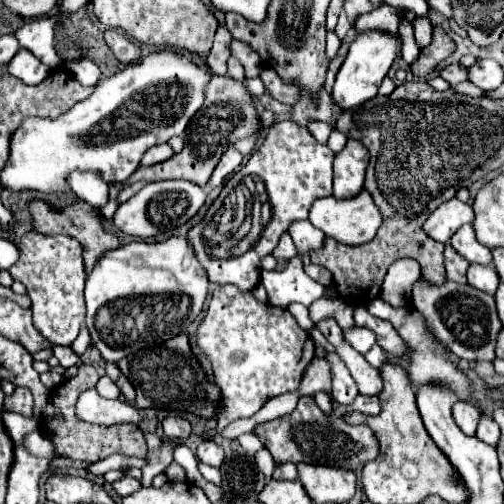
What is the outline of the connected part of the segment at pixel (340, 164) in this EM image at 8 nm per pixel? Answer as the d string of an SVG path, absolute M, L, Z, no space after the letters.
M348 139L346 147L334 157L334 197L348 199L362 191L368 159L368 149L356 139Z

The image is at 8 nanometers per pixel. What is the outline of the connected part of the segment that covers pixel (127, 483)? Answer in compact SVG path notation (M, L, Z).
M122 477L122 479L118 479L118 481L112 483L112 489L114 489L120 497L126 497L126 495L138 491L138 489L140 489L140 483L138 483L136 479L132 479L132 477Z

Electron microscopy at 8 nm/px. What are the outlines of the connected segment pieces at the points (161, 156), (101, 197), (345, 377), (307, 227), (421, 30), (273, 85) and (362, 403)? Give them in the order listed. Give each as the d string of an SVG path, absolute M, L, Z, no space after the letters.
M158 145L158 147L152 147L152 149L148 149L148 151L144 153L142 165L144 165L144 167L154 165L156 161L166 161L166 159L170 159L172 155L174 155L174 151L172 151L168 145Z
M74 171L70 173L68 181L70 181L70 189L74 191L74 195L84 199L86 203L94 207L104 207L108 203L108 185L106 181L102 181L98 173Z
M328 353L328 361L332 365L332 395L336 403L340 405L350 405L354 397L358 395L356 383L352 379L345 363L338 359L336 353Z
M294 221L288 227L288 233L298 249L298 257L294 257L290 263L294 265L302 265L302 253L308 253L312 249L320 249L322 247L322 237L324 233L318 231L316 227L312 227L310 221Z
M418 17L418 19L414 21L414 31L416 31L414 37L416 37L418 47L424 49L424 47L432 41L432 25L430 25L430 21L424 19L424 17Z
M266 67L266 69L260 73L260 77L262 77L268 93L270 93L274 99L278 99L280 103L290 103L290 105L298 103L298 99L300 99L300 89L298 89L298 85L288 83L288 81L282 81L282 77L278 77L278 73L274 73L274 69L270 69L270 67Z
M358 395L348 411L358 411L358 413L366 413L366 415L378 415L380 413L380 401L378 401L378 397Z

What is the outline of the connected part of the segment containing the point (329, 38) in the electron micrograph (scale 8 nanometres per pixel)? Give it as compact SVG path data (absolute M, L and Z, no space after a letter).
M328 31L326 36L326 54L332 60L341 46L341 41L334 31Z

